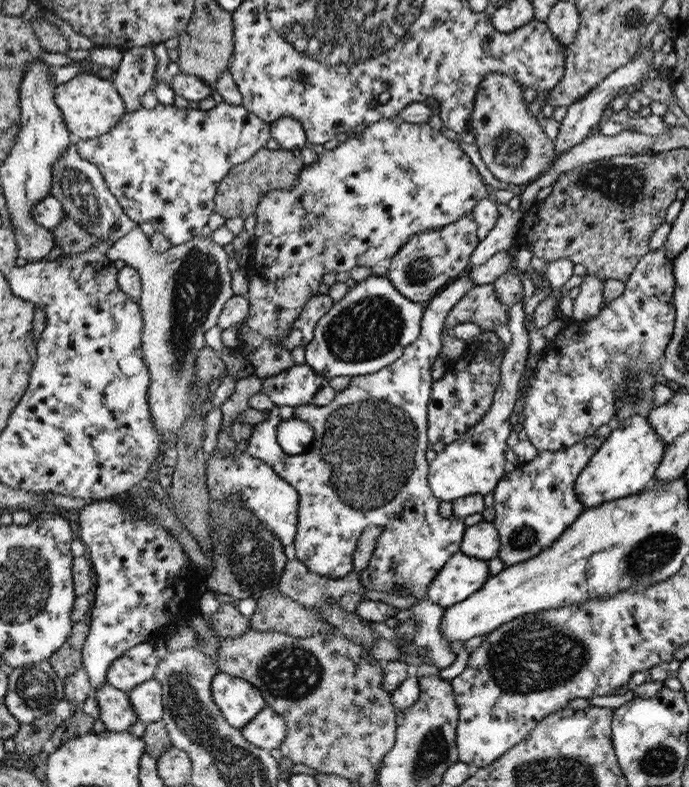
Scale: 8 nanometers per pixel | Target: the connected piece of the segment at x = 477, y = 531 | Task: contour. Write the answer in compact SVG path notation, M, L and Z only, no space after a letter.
M481 521L465 530L461 551L474 558L489 561L499 555L501 540L496 527L488 521Z

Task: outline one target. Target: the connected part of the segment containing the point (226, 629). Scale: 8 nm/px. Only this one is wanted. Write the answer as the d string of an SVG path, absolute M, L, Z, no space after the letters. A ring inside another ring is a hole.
M219 602L219 609L208 615L222 638L242 636L251 628L250 618L239 611L236 605Z

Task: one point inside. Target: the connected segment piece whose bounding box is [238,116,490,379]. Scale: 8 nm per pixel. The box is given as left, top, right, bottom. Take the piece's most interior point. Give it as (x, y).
(357, 205)

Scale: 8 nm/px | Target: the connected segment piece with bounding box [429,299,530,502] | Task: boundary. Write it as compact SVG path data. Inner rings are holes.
M522 301L508 307L508 328L512 333L512 344L505 350L501 363L501 381L497 386L496 396L489 412L483 420L474 425L464 437L455 441L430 462L429 485L433 494L446 502L453 502L457 498L469 497L470 495L486 495L493 492L505 476L509 468L506 460L506 448L508 448L508 437L511 429L510 414L514 411L517 396L519 394L521 378L525 374L527 356L530 350L530 338L525 325L526 314L524 313Z

